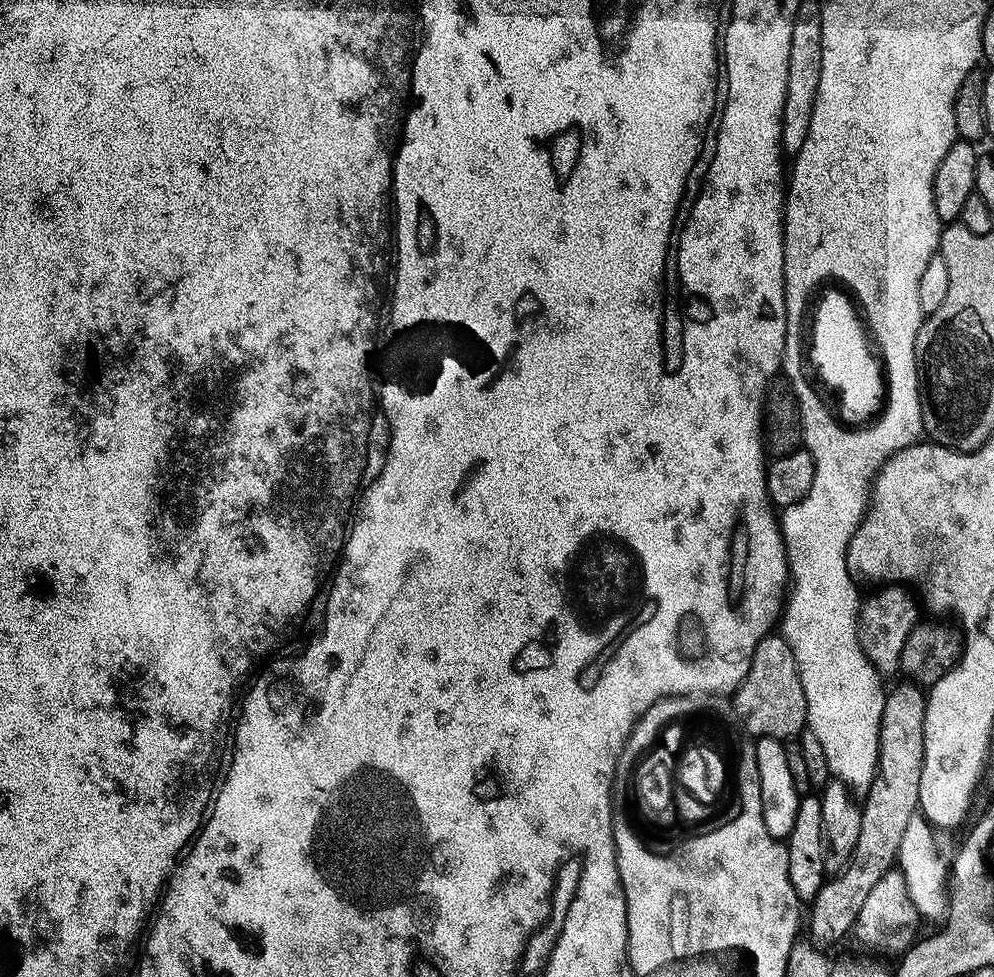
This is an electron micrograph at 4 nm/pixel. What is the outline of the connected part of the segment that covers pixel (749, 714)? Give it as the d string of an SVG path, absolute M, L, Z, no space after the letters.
M769 634L760 640L754 650L750 670L734 693L734 707L740 713L740 719L743 720L745 728L753 737L773 736L784 742L789 738L799 737L800 733L805 731L808 723L806 690L802 686L802 678L798 670L798 662L794 658L794 650L790 650L790 642L785 640L783 635Z

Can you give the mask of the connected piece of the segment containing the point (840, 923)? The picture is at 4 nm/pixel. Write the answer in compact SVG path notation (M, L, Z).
M903 683L893 692L891 689L884 697L880 723L880 757L876 763L876 777L866 790L865 796L868 797L862 800L862 826L852 859L839 874L833 875L825 883L823 890L811 901L812 913L806 916L806 928L808 924L812 931L811 939L820 946L832 944L853 931L853 925L870 890L897 863L899 847L909 835L912 815L917 815L920 807L918 786L922 786L924 769L928 698L921 685Z

